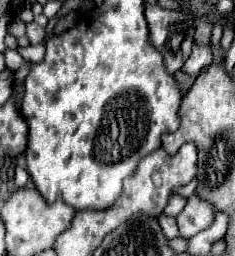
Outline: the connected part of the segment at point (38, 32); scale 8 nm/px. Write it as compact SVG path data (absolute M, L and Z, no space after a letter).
M35 22L27 24L27 38L29 38L29 42L31 42L31 44L39 44L39 42L41 42L45 36L47 36L45 28L37 26Z

